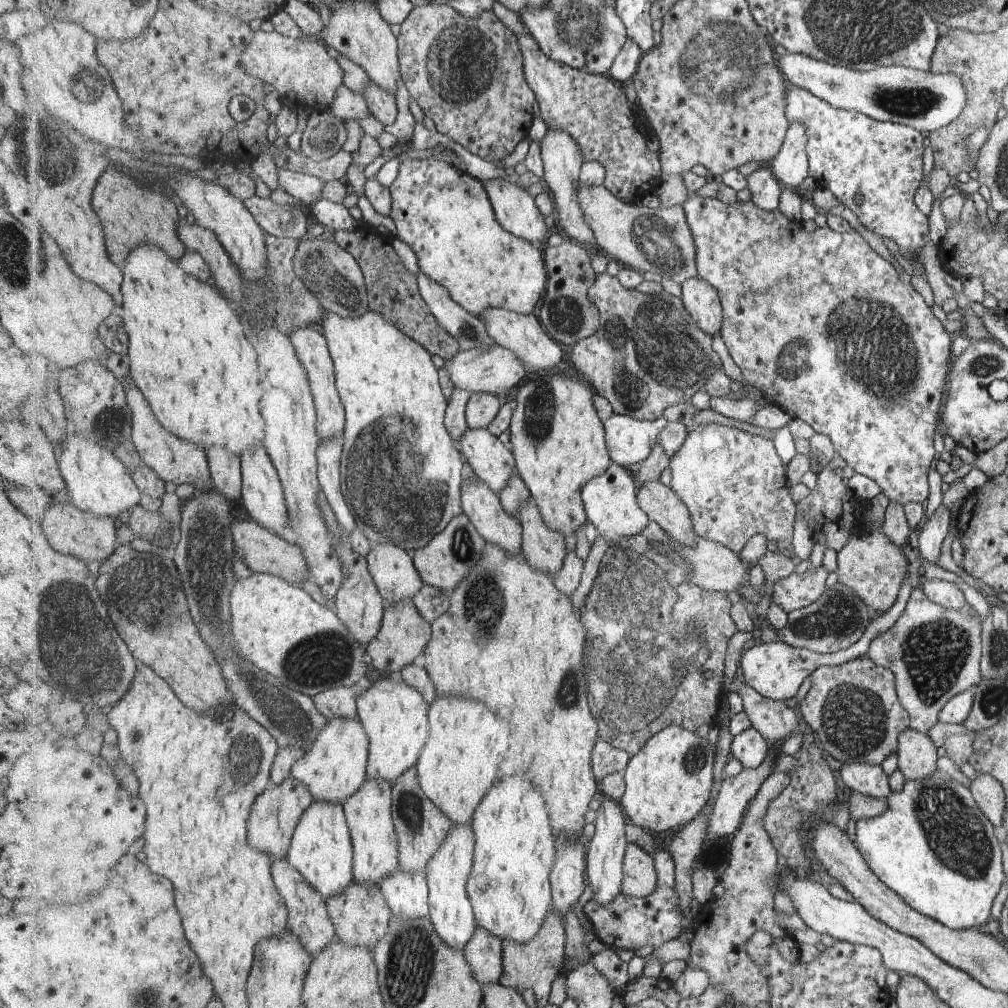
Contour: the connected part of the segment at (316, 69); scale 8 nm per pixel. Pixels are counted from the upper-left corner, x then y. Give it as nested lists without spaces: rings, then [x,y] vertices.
[[[273,30],[271,33],[257,31],[253,42],[242,54],[242,64],[249,76],[258,77],[269,83],[283,94],[283,100],[289,104],[329,108],[336,97],[337,89],[344,84],[344,68],[340,62],[327,52],[327,44],[319,38],[293,38]]]

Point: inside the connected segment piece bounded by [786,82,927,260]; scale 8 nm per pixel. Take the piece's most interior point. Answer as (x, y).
(873, 167)

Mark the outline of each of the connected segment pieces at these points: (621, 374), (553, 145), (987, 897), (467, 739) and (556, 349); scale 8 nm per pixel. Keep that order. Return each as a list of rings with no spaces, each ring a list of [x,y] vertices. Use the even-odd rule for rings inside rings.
[[[607,271],[596,276],[588,295],[600,310],[600,327],[593,336],[580,340],[572,348],[570,360],[577,375],[592,382],[597,394],[609,400],[614,413],[631,415],[642,421],[657,420],[669,406],[690,403],[697,391],[705,389],[714,371],[723,368],[717,352],[711,349],[710,354],[705,354],[701,344],[689,336],[687,324],[691,316],[681,297],[679,300],[679,297],[665,293],[648,295],[637,288],[627,289],[619,282],[619,278]]]
[[[548,129],[541,144],[541,158],[544,164],[543,177],[556,204],[556,213],[559,214],[559,223],[562,228],[575,242],[587,246],[591,250],[598,250],[594,232],[586,221],[578,199],[580,172],[585,161],[579,143],[565,129]]]
[[[935,770],[927,778],[918,781],[904,781],[899,792],[891,791],[890,795],[884,799],[884,804],[886,809],[883,812],[874,817],[870,816],[868,819],[859,819],[856,823],[854,842],[869,863],[869,866],[872,867],[873,874],[876,874],[876,877],[880,878],[880,881],[884,882],[885,886],[888,886],[895,894],[900,895],[917,912],[929,918],[937,919],[937,922],[948,926],[950,929],[978,928],[980,924],[983,924],[989,918],[989,910],[991,910],[993,898],[997,896],[999,888],[1003,884],[1003,870],[1001,870],[999,846],[997,846],[997,840],[993,836],[992,822],[989,822],[989,819],[985,818],[985,815],[980,811],[980,807],[977,806],[976,798],[973,798],[969,786],[964,786],[961,782],[954,781],[939,770]]]
[[[437,696],[430,704],[429,714],[428,741],[416,764],[421,786],[433,804],[449,815],[453,824],[472,826],[473,814],[483,801],[483,796],[495,784],[505,752],[509,750],[509,726],[483,702],[471,698]],[[461,716],[467,716],[465,720],[475,720],[475,732],[467,732],[469,728],[459,724],[459,720],[463,720]]]
[[[493,307],[485,309],[479,318],[486,324],[489,336],[494,339],[495,344],[515,351],[520,356],[528,368],[529,376],[557,371],[556,366],[563,360],[563,348],[557,340],[545,332],[537,312],[523,314],[506,308]]]

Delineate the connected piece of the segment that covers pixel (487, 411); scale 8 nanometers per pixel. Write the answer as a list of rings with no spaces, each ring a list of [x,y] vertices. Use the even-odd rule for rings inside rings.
[[[473,393],[466,410],[468,426],[487,429],[497,418],[502,405],[502,400],[496,394]]]

